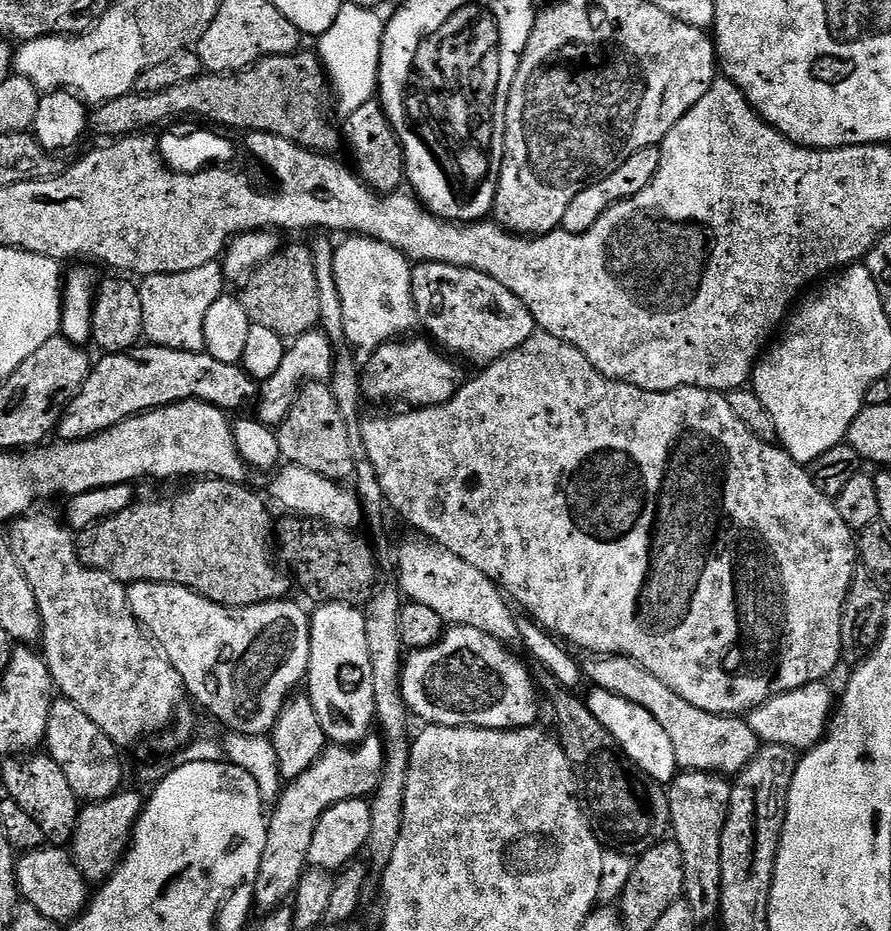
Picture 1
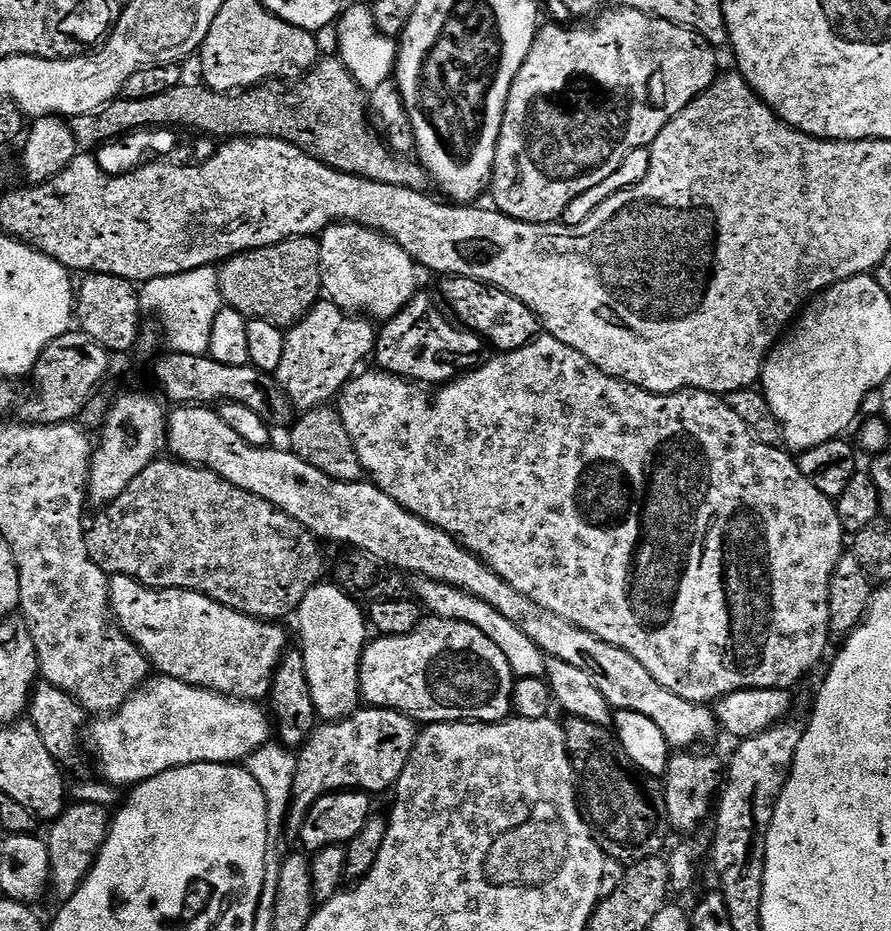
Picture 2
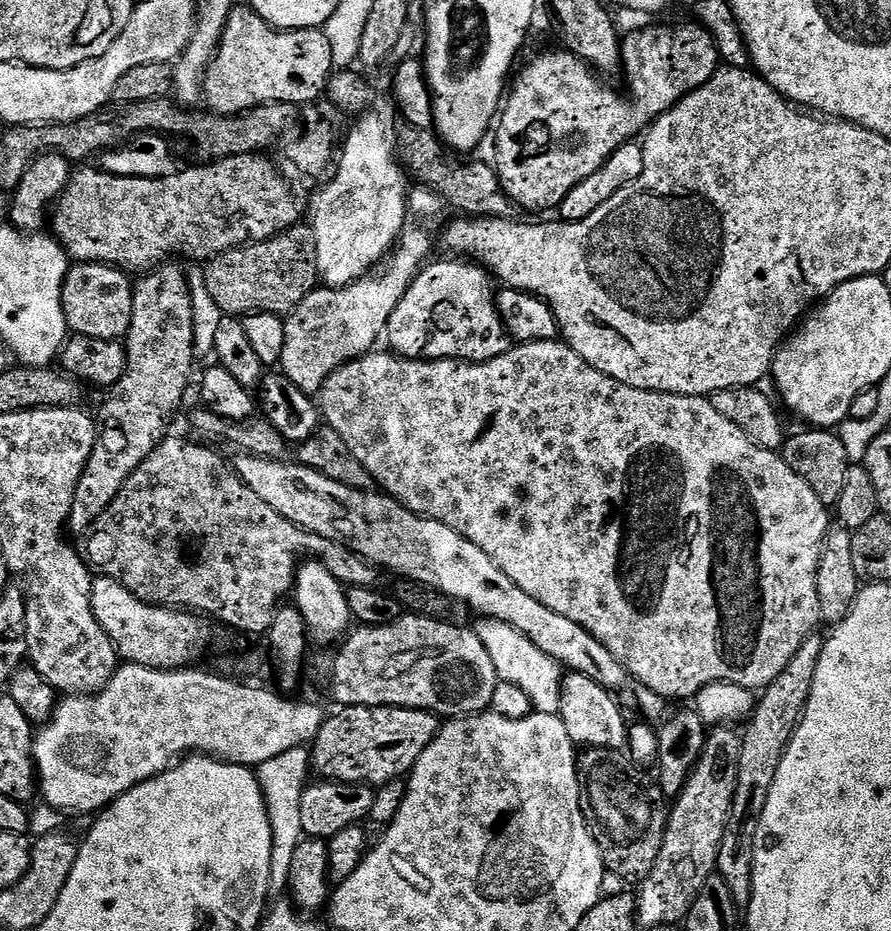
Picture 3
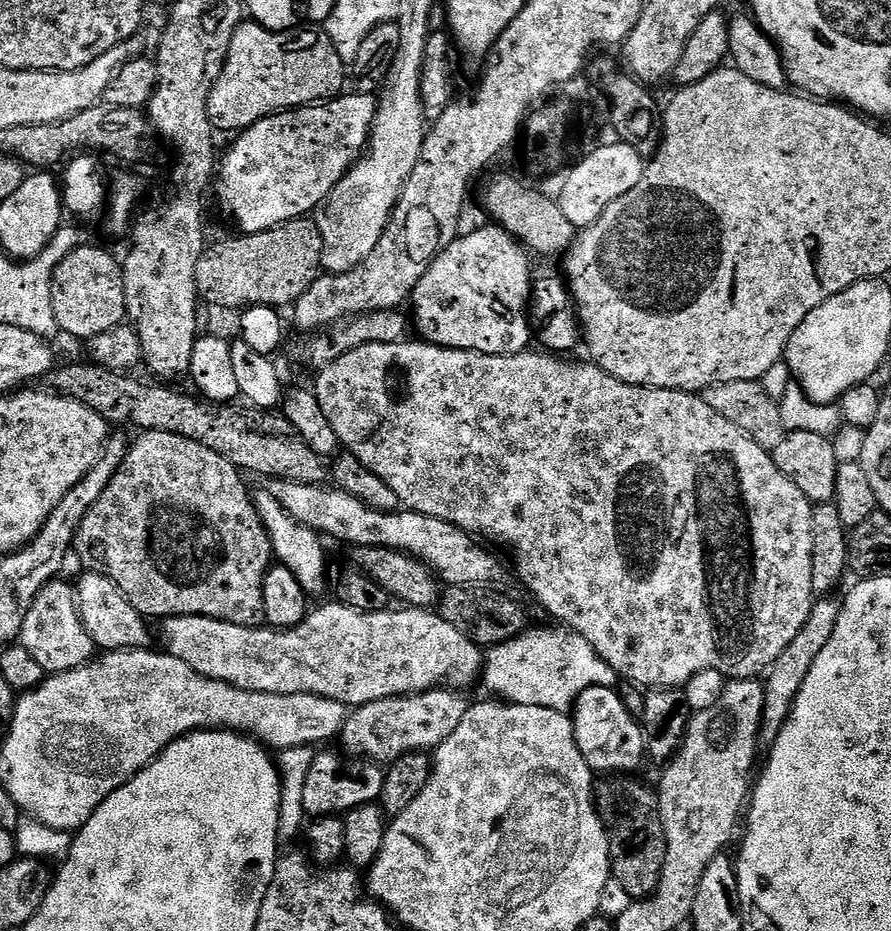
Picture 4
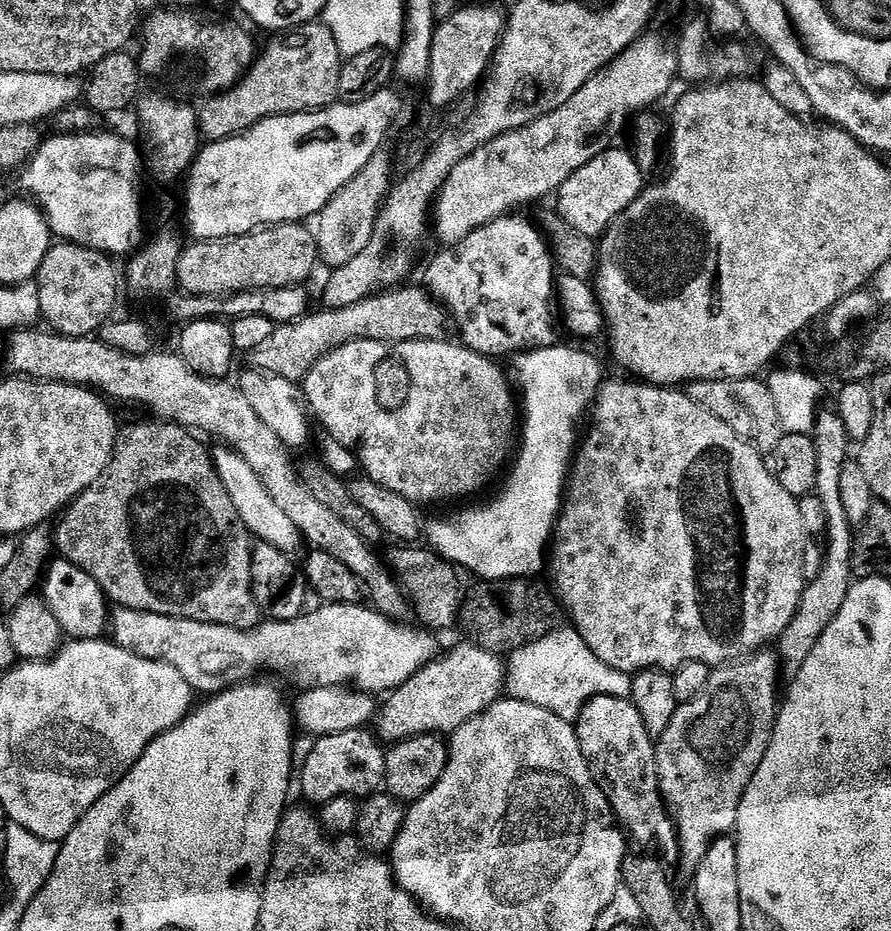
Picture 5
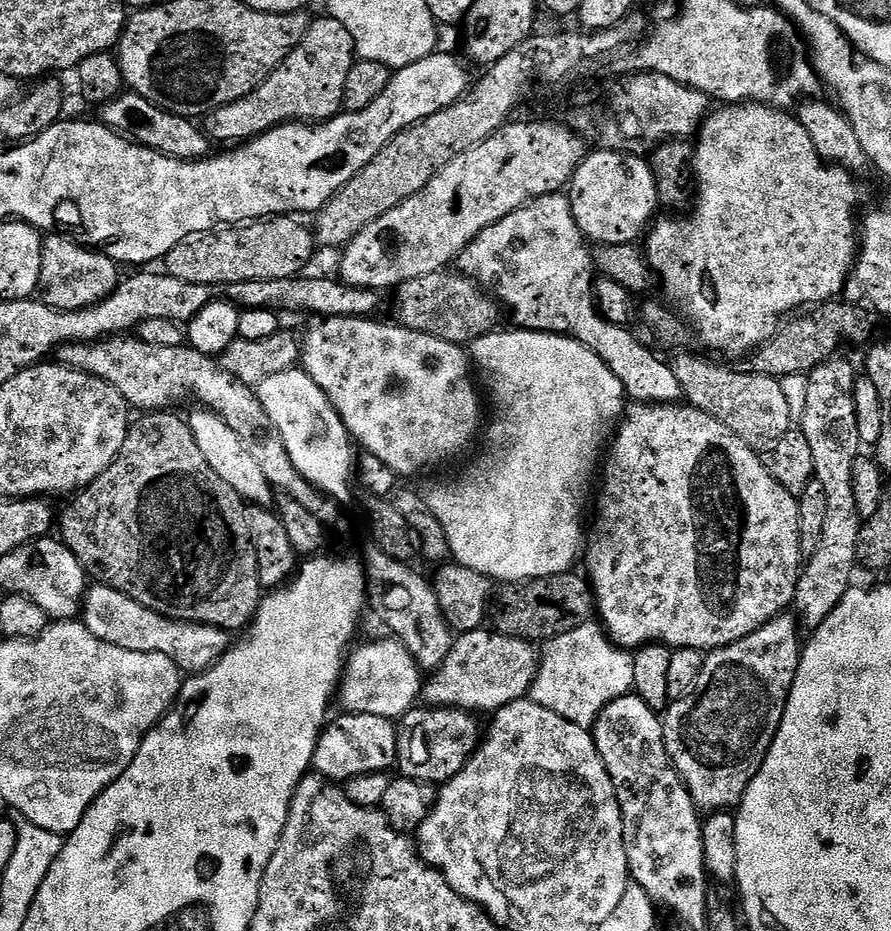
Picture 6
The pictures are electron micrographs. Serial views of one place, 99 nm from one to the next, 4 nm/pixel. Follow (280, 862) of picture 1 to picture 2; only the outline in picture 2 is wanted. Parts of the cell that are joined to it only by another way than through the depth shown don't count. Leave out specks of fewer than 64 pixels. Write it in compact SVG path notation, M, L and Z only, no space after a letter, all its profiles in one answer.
M361 707L345 720L324 722L304 741L296 757L291 807L287 823L303 824L306 814L318 798L332 792L367 792L377 794L393 787L406 770L406 762L416 745L417 721L393 708Z

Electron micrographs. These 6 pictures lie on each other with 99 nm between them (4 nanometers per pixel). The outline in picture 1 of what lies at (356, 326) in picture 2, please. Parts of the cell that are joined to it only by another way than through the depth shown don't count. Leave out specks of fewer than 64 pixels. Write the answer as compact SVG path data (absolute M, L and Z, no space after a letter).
M313 330L295 337L290 346L285 347L282 366L270 374L270 378L259 385L258 399L255 401L255 419L269 426L279 426L294 406L296 396L307 381L331 381L332 370L336 363L333 341L322 330Z

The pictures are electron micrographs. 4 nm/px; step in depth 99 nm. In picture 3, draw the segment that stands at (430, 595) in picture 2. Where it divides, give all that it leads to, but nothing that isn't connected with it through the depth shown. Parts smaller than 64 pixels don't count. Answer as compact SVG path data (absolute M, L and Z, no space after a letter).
M488 617L477 619L475 622L477 624L474 624L474 631L480 636L490 660L494 662L497 679L501 682L512 683L527 692L535 711L559 715L564 677L560 662L552 660L524 634L504 622Z

